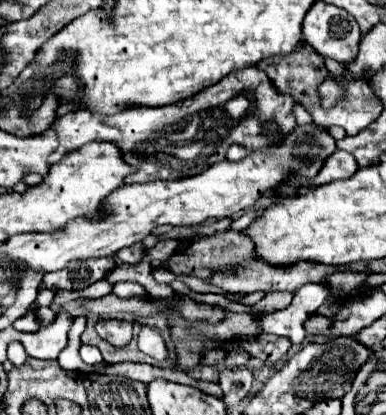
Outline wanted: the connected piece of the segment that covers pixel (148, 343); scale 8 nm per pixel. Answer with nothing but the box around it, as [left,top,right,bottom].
[137,328,167,360]

